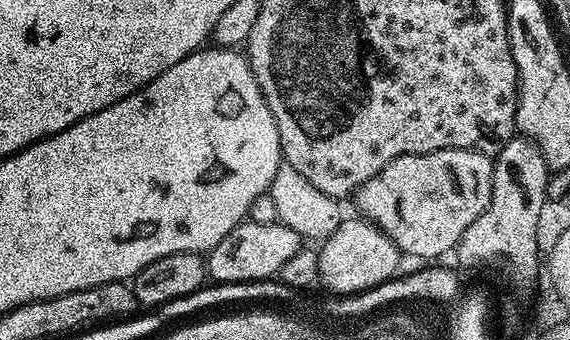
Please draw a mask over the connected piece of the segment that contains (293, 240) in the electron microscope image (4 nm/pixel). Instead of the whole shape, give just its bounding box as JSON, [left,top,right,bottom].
[204,218,303,284]

